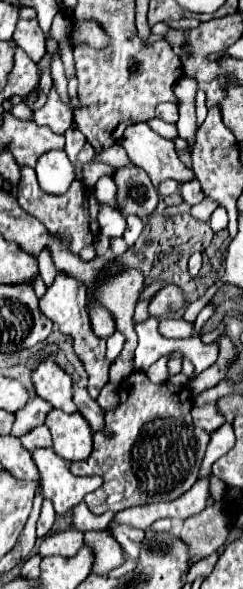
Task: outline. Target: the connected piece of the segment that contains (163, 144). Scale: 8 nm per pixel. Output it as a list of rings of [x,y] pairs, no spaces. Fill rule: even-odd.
[[[146,123],[126,127],[122,147],[126,149],[130,161],[150,175],[155,188],[164,179],[176,179],[178,183],[194,179],[194,173],[178,159],[174,143],[154,133]]]

